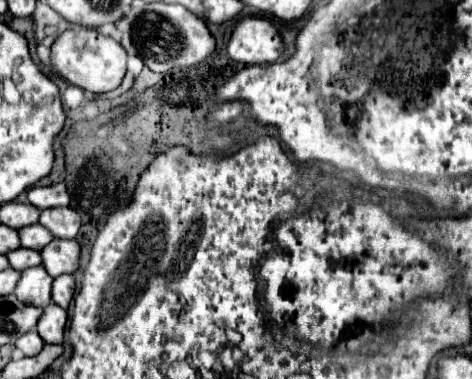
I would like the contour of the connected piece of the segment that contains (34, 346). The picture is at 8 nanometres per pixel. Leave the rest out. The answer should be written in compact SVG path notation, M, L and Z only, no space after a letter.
M30 330L24 336L20 336L20 340L16 340L16 346L26 356L36 356L36 352L40 352L40 348L44 348L44 340L38 336L36 330Z

